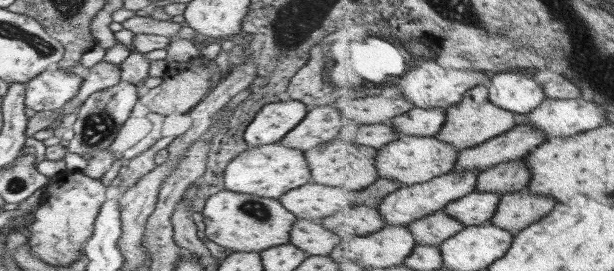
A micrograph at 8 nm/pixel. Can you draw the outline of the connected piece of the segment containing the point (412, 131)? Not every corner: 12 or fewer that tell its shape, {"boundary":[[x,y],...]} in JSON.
{"boundary":[[415,107],[394,117],[402,135],[436,137],[445,108]]}

